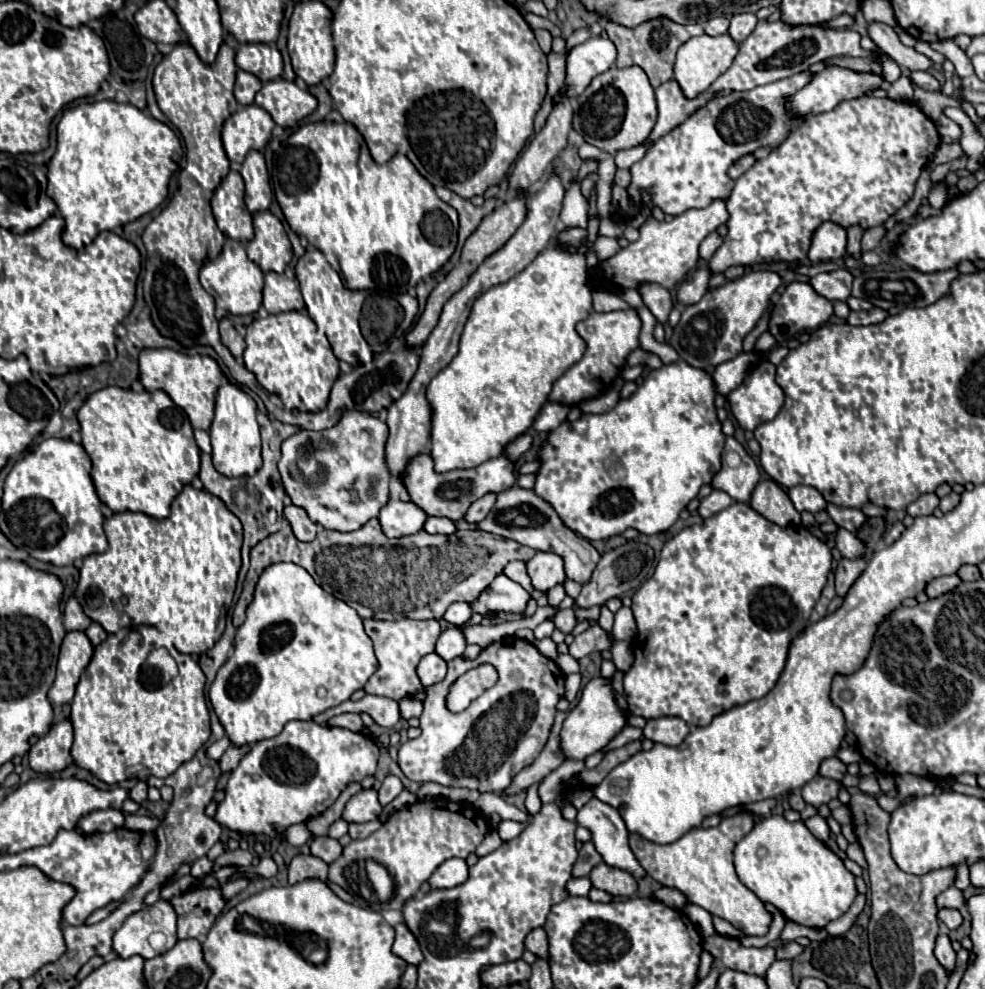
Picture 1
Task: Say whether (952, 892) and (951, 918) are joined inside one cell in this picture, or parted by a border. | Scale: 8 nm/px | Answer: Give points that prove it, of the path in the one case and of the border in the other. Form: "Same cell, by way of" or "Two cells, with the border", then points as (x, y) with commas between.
Two cells, with the border (938, 909), (947, 908), (958, 909), (960, 911), (963, 911)

